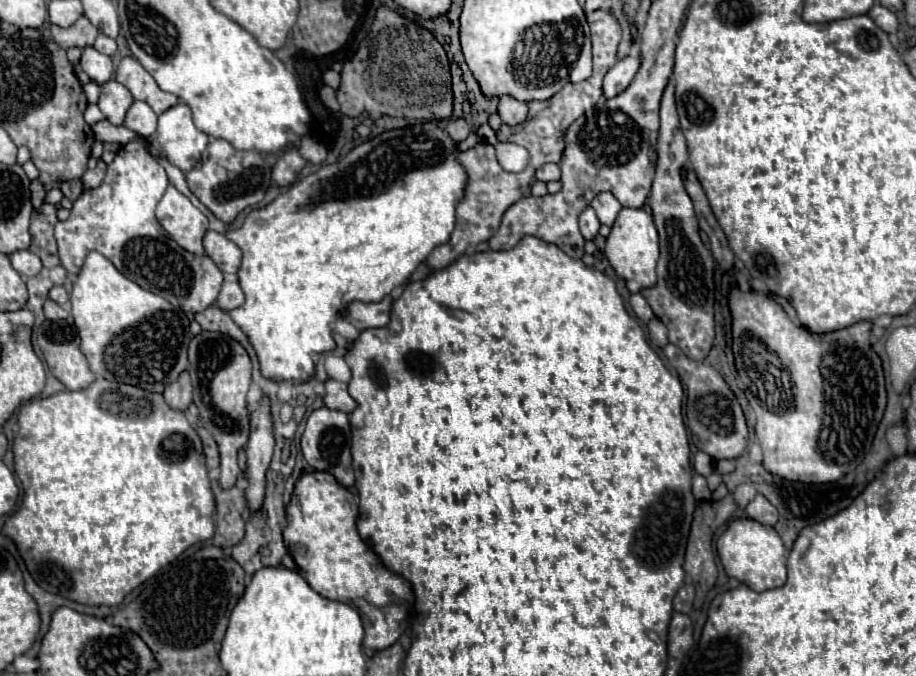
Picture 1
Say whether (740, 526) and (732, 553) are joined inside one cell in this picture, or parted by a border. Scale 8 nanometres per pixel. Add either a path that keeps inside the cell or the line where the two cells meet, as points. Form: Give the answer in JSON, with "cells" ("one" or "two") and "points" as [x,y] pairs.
{"cells":"one","points":[[734,549]]}

